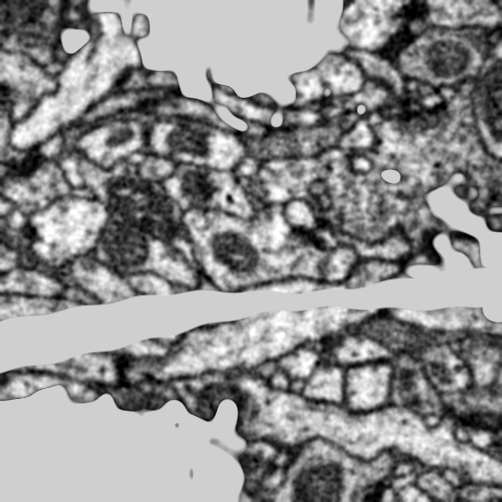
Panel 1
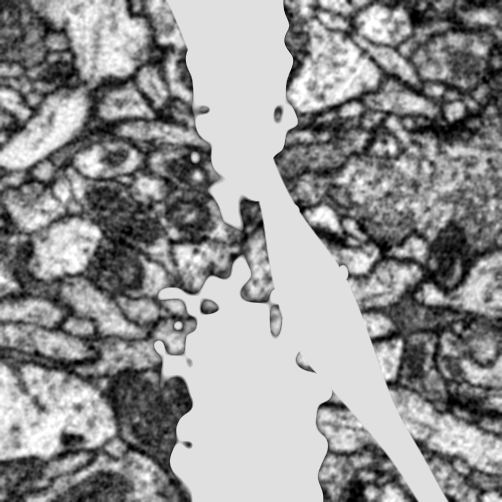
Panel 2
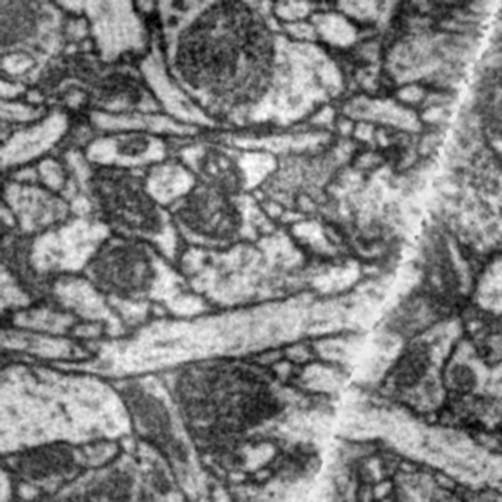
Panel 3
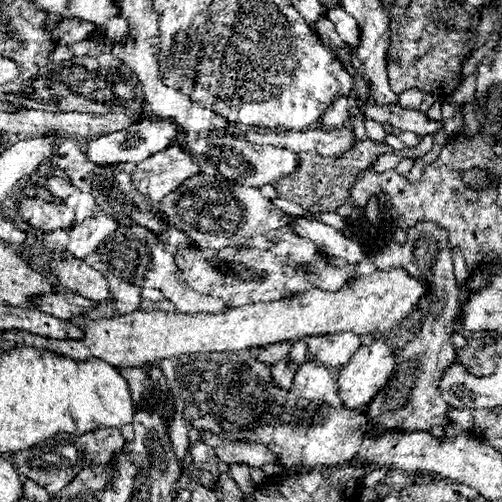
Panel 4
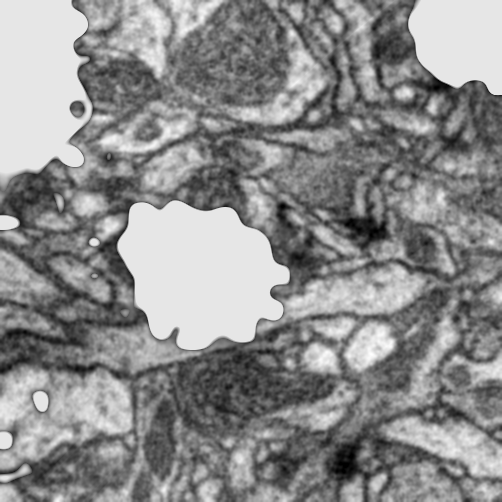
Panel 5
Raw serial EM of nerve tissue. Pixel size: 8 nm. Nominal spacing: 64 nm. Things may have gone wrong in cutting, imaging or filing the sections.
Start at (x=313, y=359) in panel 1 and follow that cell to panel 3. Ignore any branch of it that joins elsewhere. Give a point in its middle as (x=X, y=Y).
(x=300, y=354)

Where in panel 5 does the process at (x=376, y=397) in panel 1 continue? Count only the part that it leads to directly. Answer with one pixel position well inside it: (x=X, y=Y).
(x=375, y=342)

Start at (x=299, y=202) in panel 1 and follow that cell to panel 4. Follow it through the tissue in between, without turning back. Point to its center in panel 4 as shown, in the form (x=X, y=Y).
(x=332, y=243)

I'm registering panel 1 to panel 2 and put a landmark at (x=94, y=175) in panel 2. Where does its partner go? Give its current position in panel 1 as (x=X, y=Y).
(x=103, y=154)

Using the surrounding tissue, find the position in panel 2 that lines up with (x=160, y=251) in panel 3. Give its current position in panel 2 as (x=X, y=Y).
(x=152, y=251)

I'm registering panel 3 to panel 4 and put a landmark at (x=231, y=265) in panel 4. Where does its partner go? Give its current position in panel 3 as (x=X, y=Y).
(x=233, y=271)

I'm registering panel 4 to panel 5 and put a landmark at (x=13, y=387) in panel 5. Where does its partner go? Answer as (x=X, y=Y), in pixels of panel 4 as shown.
(x=8, y=376)

